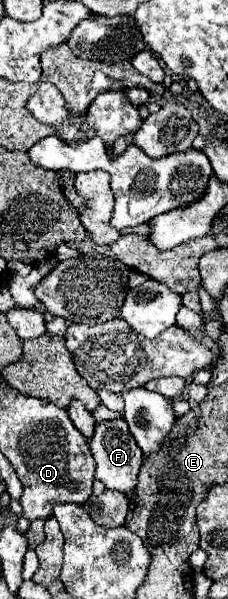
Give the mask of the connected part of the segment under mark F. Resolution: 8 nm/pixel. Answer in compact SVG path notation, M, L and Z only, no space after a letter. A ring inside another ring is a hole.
M124 419L104 421L96 425L96 433L90 441L90 449L96 461L96 479L104 483L106 489L130 495L136 489L138 483L138 469L142 465L142 451L132 439L132 433L128 431L128 423Z

